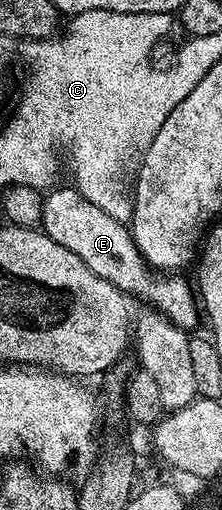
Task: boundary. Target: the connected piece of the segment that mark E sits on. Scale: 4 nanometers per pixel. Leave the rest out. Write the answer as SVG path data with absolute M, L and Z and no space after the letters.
M51 188L42 202L42 232L60 243L60 247L68 247L72 255L80 255L80 259L100 275L100 279L108 279L108 283L115 285L122 294L150 301L149 308L153 312L164 314L176 327L194 331L198 317L200 321L200 301L195 286L191 282L189 285L182 275L151 269L136 247L134 234L123 222L112 219L108 211L100 211L96 203L88 203L77 189L58 188Z

